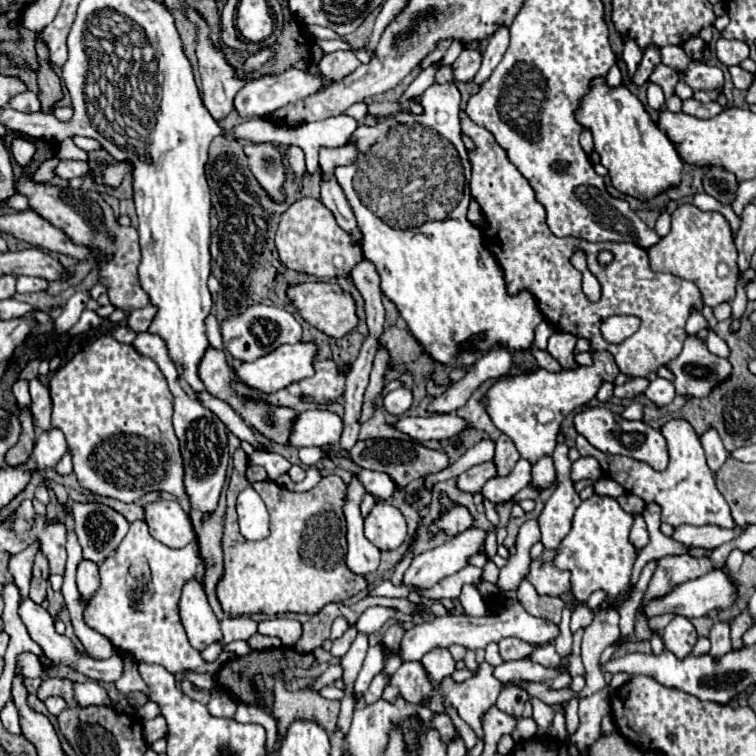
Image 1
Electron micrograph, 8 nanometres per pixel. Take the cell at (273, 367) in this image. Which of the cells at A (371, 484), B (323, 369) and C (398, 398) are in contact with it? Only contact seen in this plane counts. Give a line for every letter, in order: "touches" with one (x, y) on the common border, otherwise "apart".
A: apart
B: touches (314, 371)
C: apart

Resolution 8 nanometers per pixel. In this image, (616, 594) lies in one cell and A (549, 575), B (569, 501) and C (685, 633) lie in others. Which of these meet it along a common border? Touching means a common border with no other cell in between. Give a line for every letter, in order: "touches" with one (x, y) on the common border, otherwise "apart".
A: touches (562, 569)
B: touches (570, 525)
C: apart

